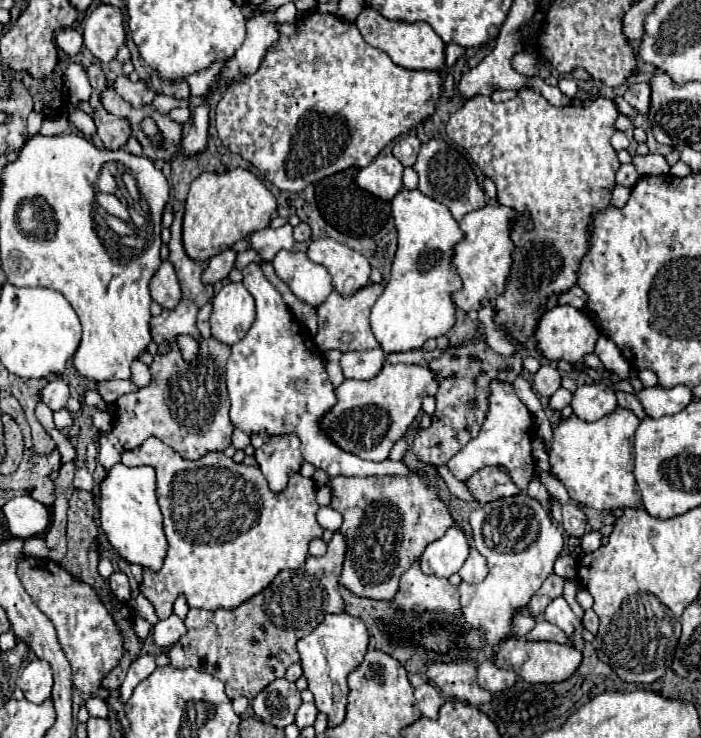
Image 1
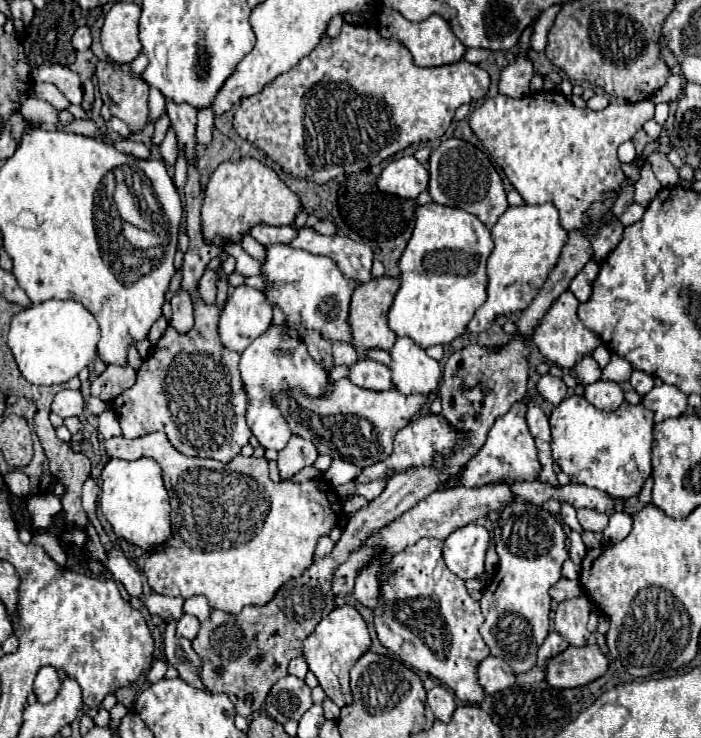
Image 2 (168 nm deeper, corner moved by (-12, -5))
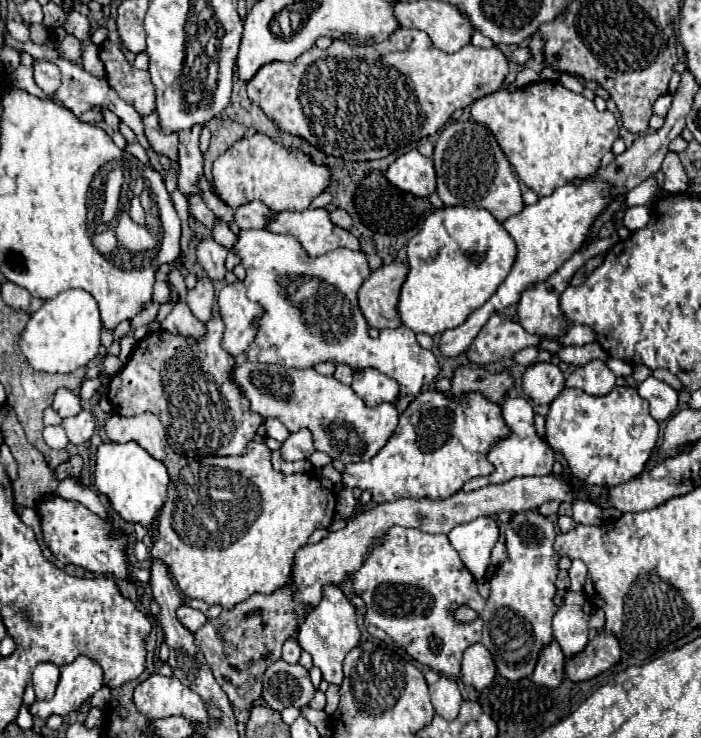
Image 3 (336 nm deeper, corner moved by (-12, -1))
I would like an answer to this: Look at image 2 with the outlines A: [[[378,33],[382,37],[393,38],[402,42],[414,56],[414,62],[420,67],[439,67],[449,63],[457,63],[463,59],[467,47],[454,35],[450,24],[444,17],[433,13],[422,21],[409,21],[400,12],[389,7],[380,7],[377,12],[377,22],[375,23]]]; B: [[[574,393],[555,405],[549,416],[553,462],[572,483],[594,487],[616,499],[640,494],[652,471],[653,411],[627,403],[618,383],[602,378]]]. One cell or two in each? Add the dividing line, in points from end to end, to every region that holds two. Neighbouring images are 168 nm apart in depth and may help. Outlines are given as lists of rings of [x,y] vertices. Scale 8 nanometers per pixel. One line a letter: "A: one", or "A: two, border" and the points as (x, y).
A: one
B: two, border (581, 391), (582, 395), (590, 403), (602, 410), (614, 410), (624, 400)

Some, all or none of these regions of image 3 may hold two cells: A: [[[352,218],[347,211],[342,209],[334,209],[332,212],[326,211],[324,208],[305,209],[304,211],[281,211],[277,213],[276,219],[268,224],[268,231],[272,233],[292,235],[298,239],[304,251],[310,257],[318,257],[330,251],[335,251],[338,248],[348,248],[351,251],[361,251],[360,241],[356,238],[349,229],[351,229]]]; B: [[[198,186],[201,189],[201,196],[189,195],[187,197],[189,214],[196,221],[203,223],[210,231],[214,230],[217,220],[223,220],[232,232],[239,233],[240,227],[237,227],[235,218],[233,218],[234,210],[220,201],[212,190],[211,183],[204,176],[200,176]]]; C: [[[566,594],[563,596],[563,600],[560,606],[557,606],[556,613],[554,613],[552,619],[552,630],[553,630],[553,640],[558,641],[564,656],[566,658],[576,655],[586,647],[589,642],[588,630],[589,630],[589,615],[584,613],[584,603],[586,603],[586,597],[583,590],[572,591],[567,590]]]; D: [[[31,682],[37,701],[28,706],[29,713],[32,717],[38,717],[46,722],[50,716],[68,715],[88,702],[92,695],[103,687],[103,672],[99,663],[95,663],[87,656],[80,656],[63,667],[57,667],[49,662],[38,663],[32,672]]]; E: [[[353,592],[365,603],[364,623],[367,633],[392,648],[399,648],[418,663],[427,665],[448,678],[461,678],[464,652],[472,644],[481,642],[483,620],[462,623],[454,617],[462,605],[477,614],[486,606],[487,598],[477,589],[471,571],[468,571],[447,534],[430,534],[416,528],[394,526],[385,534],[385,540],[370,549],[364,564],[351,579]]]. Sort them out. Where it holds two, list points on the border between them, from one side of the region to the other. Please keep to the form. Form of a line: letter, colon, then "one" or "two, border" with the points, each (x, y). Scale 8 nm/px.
A: two, border (329, 213), (329, 219), (332, 223), (348, 230)
B: two, border (201, 196), (203, 202), (217, 219)
C: one
D: two, border (59, 667), (59, 679), (53, 695), (48, 699), (37, 700)
E: one

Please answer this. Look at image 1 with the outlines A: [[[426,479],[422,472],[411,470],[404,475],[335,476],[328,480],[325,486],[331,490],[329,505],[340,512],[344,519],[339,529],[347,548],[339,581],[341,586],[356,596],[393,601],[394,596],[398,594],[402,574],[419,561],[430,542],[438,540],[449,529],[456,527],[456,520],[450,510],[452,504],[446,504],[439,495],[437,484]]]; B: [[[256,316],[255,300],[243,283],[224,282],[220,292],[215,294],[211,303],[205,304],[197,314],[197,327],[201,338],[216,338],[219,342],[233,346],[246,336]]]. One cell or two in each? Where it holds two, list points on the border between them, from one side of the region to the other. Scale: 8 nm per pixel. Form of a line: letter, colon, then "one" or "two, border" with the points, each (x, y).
A: one
B: two, border (211, 302), (208, 322), (213, 336)

